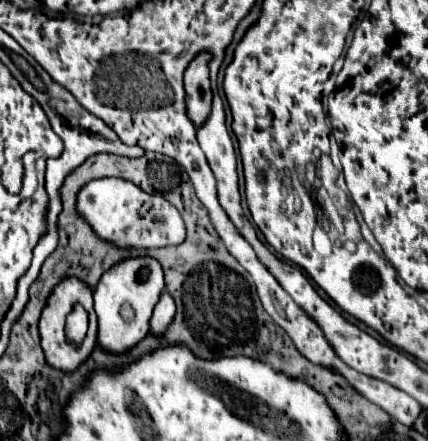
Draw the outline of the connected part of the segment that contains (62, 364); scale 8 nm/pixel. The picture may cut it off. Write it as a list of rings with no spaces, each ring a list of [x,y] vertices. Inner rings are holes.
[[[70,278],[70,282],[60,282],[54,288],[54,294],[50,294],[50,302],[46,304],[46,310],[42,310],[42,318],[40,318],[40,336],[42,336],[42,350],[46,356],[48,366],[60,370],[60,372],[76,372],[80,368],[80,364],[86,362],[86,358],[92,354],[92,350],[96,348],[96,314],[92,308],[92,290],[86,290],[86,286],[82,286],[80,282],[74,282],[74,278]],[[80,304],[84,306],[84,310],[88,312],[88,334],[86,340],[82,344],[80,350],[76,350],[70,342],[66,342],[64,338],[64,324],[66,324],[66,316],[72,312],[72,308]]]

